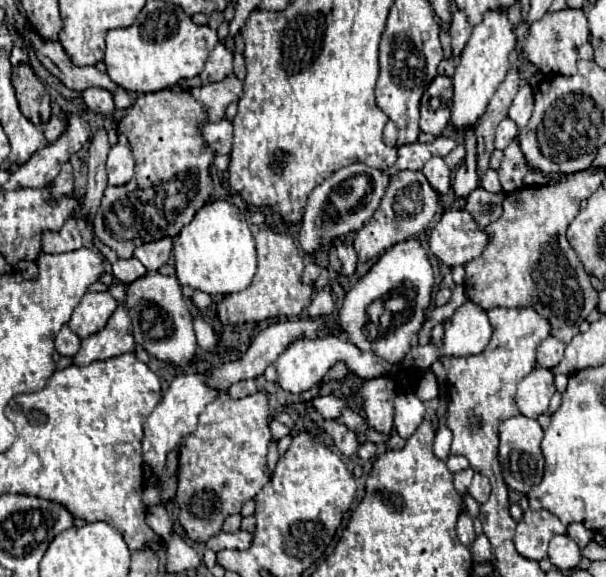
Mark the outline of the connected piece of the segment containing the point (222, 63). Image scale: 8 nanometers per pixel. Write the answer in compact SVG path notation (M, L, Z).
M222 42L216 44L205 63L201 74L188 80L180 80L178 84L188 90L192 86L203 86L223 80L233 73L233 52Z

